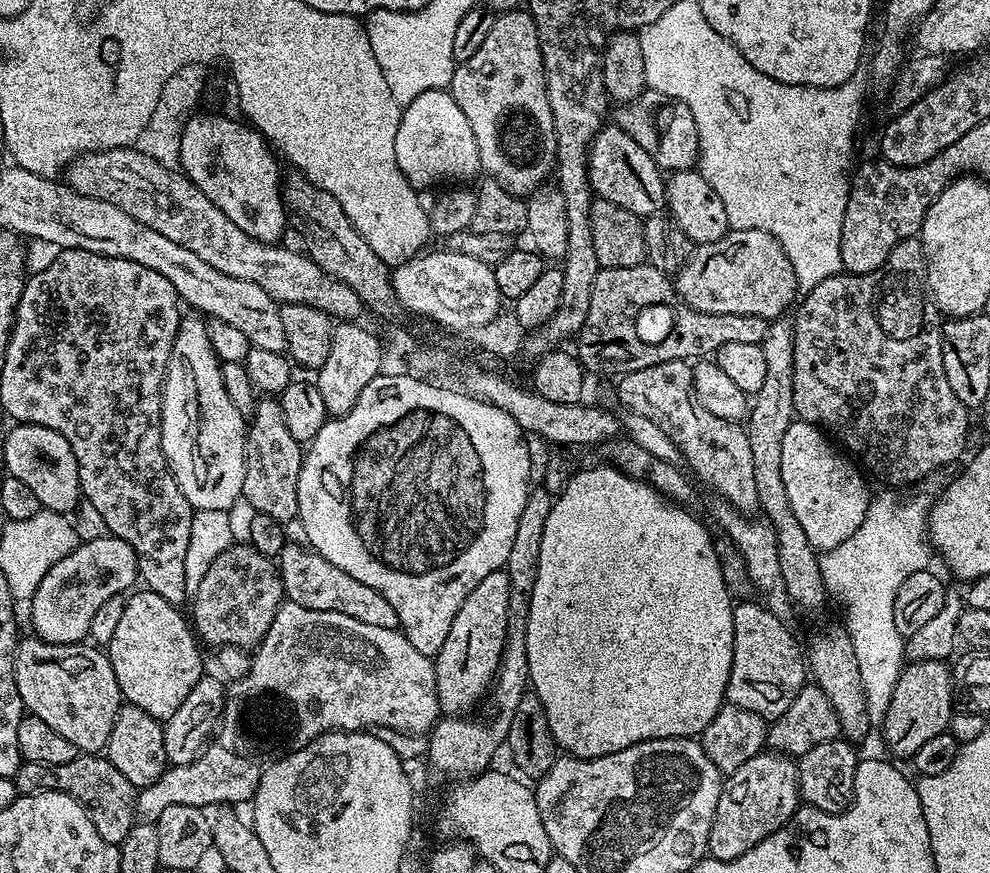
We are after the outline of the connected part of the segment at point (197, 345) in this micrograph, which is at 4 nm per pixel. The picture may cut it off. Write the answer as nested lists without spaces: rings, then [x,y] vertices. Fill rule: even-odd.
[[[188,315],[181,319],[180,329],[174,338],[174,346],[170,350],[168,369],[164,375],[162,393],[164,401],[160,411],[162,450],[168,459],[168,468],[172,472],[172,477],[178,482],[182,494],[186,494],[186,498],[192,503],[193,509],[227,512],[228,508],[233,506],[234,500],[244,494],[242,482],[244,481],[246,418],[238,414],[234,402],[230,402],[230,394],[226,394],[226,386],[222,386],[220,373],[222,361],[216,357],[210,346],[207,323],[199,315]]]

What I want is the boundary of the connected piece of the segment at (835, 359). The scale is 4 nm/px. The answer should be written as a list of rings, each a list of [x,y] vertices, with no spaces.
[[[913,238],[898,242],[898,246],[894,246],[890,250],[886,262],[882,262],[882,266],[878,266],[878,270],[861,276],[851,274],[831,276],[818,282],[818,286],[807,289],[805,296],[808,297],[805,300],[803,297],[798,304],[800,313],[794,316],[794,378],[792,381],[794,382],[796,416],[805,420],[807,424],[815,424],[825,433],[838,434],[845,444],[843,447],[849,453],[854,452],[860,456],[865,464],[863,467],[869,473],[872,471],[878,479],[885,480],[888,483],[885,485],[904,486],[900,484],[909,484],[909,486],[915,486],[932,472],[947,469],[947,464],[954,463],[963,454],[964,447],[968,444],[970,410],[962,402],[958,402],[954,390],[950,390],[950,382],[946,382],[946,366],[942,366],[942,334],[940,333],[942,313],[936,307],[936,303],[932,301],[928,290],[928,267],[924,261],[924,246],[919,239]]]

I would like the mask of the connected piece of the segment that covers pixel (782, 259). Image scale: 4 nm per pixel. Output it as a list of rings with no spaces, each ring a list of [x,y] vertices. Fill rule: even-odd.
[[[729,230],[718,242],[699,245],[693,251],[692,257],[686,262],[686,266],[681,268],[674,276],[674,287],[677,297],[683,303],[690,305],[695,312],[705,312],[706,314],[746,314],[747,316],[757,316],[769,322],[783,317],[784,308],[788,308],[797,303],[798,285],[794,266],[790,258],[786,258],[786,250],[766,230]]]

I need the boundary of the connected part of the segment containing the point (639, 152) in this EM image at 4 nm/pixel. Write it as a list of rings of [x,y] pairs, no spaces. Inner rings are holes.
[[[605,126],[596,135],[588,151],[588,177],[599,199],[614,202],[614,206],[622,206],[622,210],[630,210],[641,218],[665,211],[665,173],[621,128]]]

